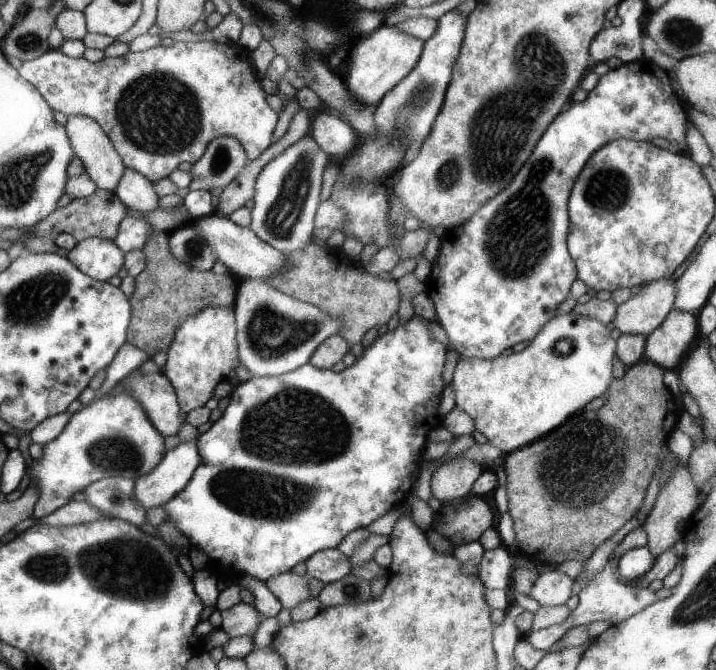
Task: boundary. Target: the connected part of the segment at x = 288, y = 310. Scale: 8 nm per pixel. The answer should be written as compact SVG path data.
M245 279L237 288L234 309L237 310L238 342L241 344L241 361L244 368L254 377L280 377L293 370L300 369L309 362L310 357L319 348L321 342L341 329L343 320L330 316L318 305L292 298L290 295L276 290L264 279Z

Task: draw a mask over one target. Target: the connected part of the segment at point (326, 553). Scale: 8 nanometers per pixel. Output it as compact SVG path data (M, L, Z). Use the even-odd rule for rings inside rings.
M324 549L314 553L306 561L307 577L321 580L324 584L332 584L340 581L347 574L351 573L351 562L349 558L342 554L341 550Z

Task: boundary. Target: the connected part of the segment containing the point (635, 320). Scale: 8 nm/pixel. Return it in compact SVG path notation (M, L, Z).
M664 277L644 284L624 303L617 306L612 319L615 328L622 334L642 335L647 337L665 322L668 313L674 309L677 282L672 277Z

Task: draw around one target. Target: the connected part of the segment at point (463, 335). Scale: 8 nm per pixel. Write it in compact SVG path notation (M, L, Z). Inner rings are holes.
M646 59L630 64L623 64L620 68L610 69L607 74L600 76L596 88L593 88L586 97L584 102L572 102L565 111L554 120L553 124L549 126L547 132L542 136L540 142L533 150L533 154L529 160L525 162L522 169L514 176L510 185L502 189L496 197L489 199L465 222L464 225L456 229L447 230L441 238L439 246L439 256L432 262L432 270L430 276L426 280L426 291L428 296L437 310L439 324L446 331L449 338L449 343L446 345L448 350L454 349L462 358L474 357L481 359L493 359L496 356L501 356L502 352L518 342L531 341L542 328L554 318L557 314L557 308L566 297L569 296L569 290L572 283L577 279L576 263L568 250L567 236L570 232L570 219L567 207L567 202L576 182L576 177L580 176L581 170L585 168L586 161L593 156L596 150L600 149L602 145L608 144L613 140L618 139L632 139L635 141L651 141L653 138L667 138L672 142L684 142L686 140L686 133L688 130L688 123L690 118L686 112L685 102L679 97L672 88L673 79L667 71L659 67L653 62Z

